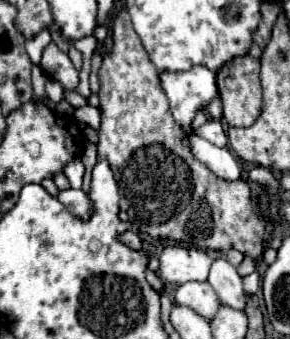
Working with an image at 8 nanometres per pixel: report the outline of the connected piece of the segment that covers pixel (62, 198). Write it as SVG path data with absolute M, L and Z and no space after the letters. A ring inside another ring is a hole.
M75 188L59 190L57 198L59 198L59 202L61 202L71 214L81 216L81 218L89 216L89 208L91 208L91 204L89 204L89 198L87 198L87 194L85 194L83 190L75 190Z

